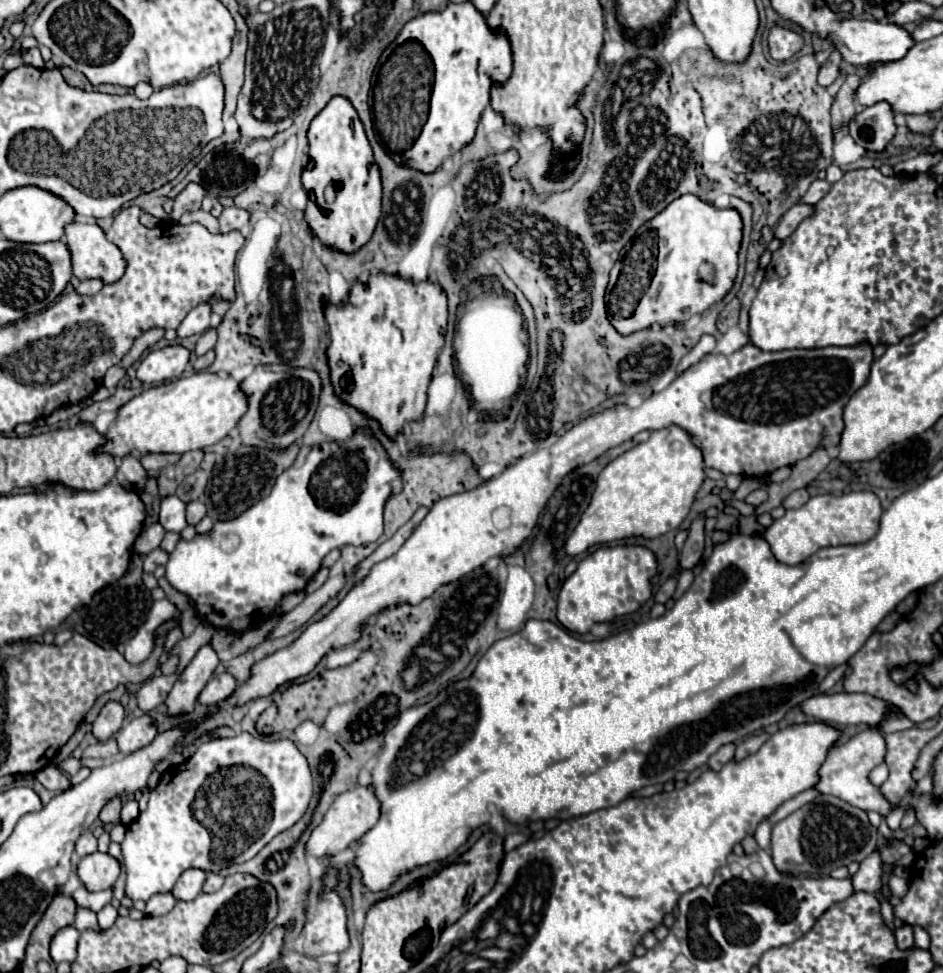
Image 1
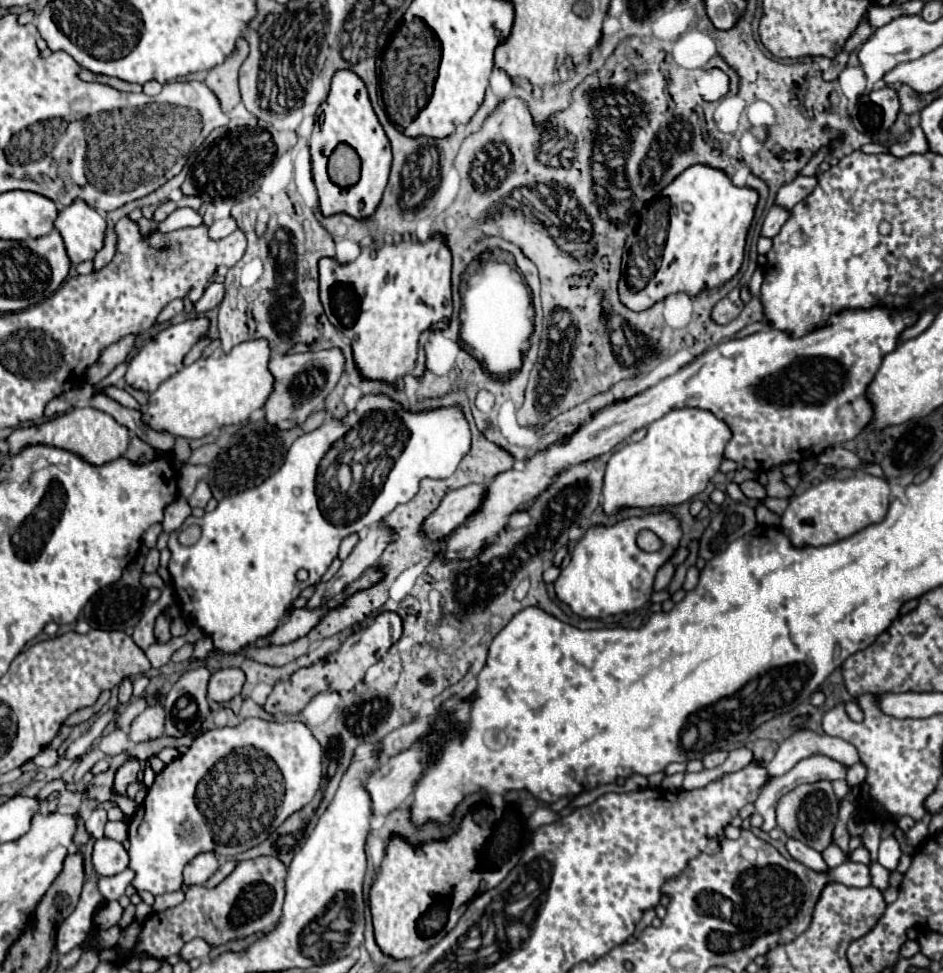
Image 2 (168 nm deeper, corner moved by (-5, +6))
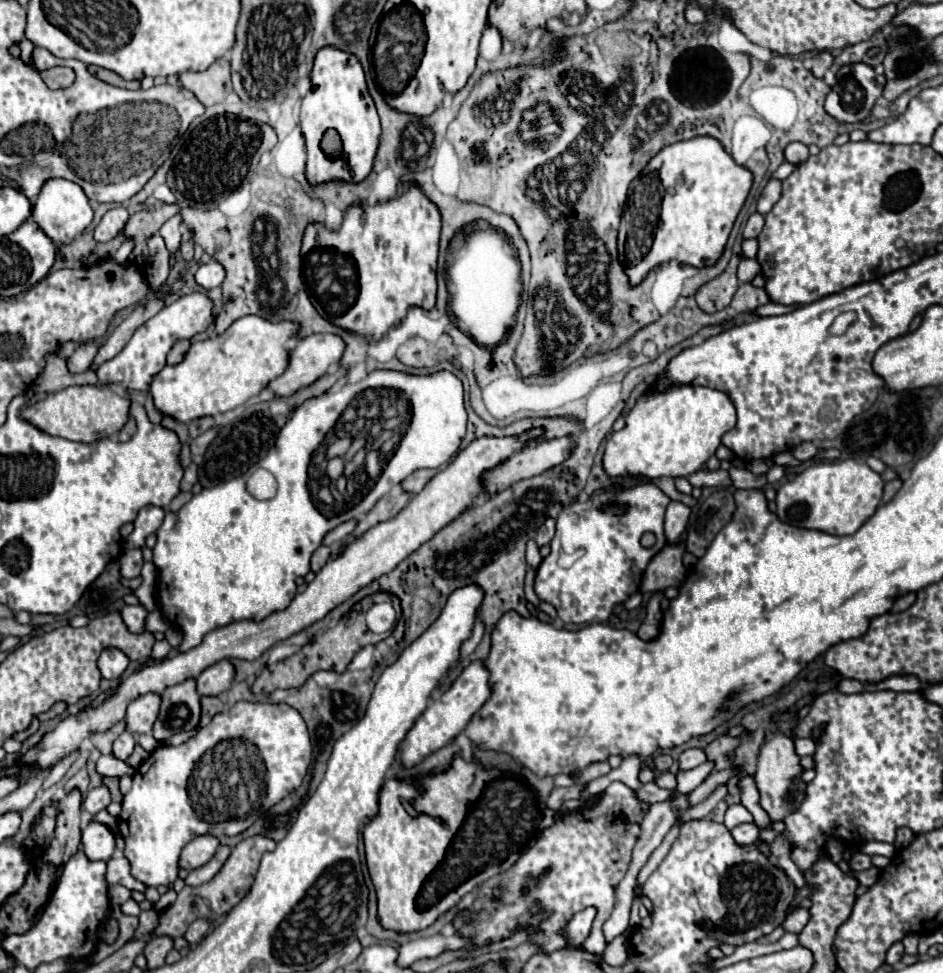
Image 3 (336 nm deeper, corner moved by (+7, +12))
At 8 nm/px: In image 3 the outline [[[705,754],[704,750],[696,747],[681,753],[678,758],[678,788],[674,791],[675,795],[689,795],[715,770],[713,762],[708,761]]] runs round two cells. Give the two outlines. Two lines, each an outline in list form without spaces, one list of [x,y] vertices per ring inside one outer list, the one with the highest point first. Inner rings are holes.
[[[696,747],[684,750],[678,758],[679,771],[692,771],[693,768],[704,764],[708,761],[705,754],[704,750]]]
[[[706,761],[704,764],[697,766],[697,768],[693,768],[692,771],[678,771],[676,774],[678,788],[675,789],[674,794],[682,796],[689,795],[697,786],[704,782],[705,778],[707,778],[713,770],[715,770],[713,762]]]

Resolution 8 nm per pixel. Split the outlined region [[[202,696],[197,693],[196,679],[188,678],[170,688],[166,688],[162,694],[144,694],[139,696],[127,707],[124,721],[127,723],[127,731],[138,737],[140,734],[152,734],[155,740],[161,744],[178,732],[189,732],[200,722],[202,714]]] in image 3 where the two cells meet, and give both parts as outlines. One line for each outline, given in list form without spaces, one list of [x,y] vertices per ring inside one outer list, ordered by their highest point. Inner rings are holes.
[[[188,678],[160,694],[162,703],[152,729],[155,740],[161,744],[178,732],[189,732],[200,722],[202,696],[197,693],[196,679]]]
[[[144,694],[139,696],[127,707],[124,721],[127,731],[138,737],[140,734],[152,734],[155,721],[158,718],[162,699],[160,694]]]

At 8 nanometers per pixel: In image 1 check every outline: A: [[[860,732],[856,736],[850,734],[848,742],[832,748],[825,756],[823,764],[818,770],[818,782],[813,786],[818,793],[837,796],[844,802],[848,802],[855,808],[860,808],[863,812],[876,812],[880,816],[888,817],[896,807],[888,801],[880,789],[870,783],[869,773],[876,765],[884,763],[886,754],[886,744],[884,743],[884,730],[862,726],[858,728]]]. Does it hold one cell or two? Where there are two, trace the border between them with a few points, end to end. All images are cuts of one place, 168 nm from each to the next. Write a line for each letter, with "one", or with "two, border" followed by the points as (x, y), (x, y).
A: one

